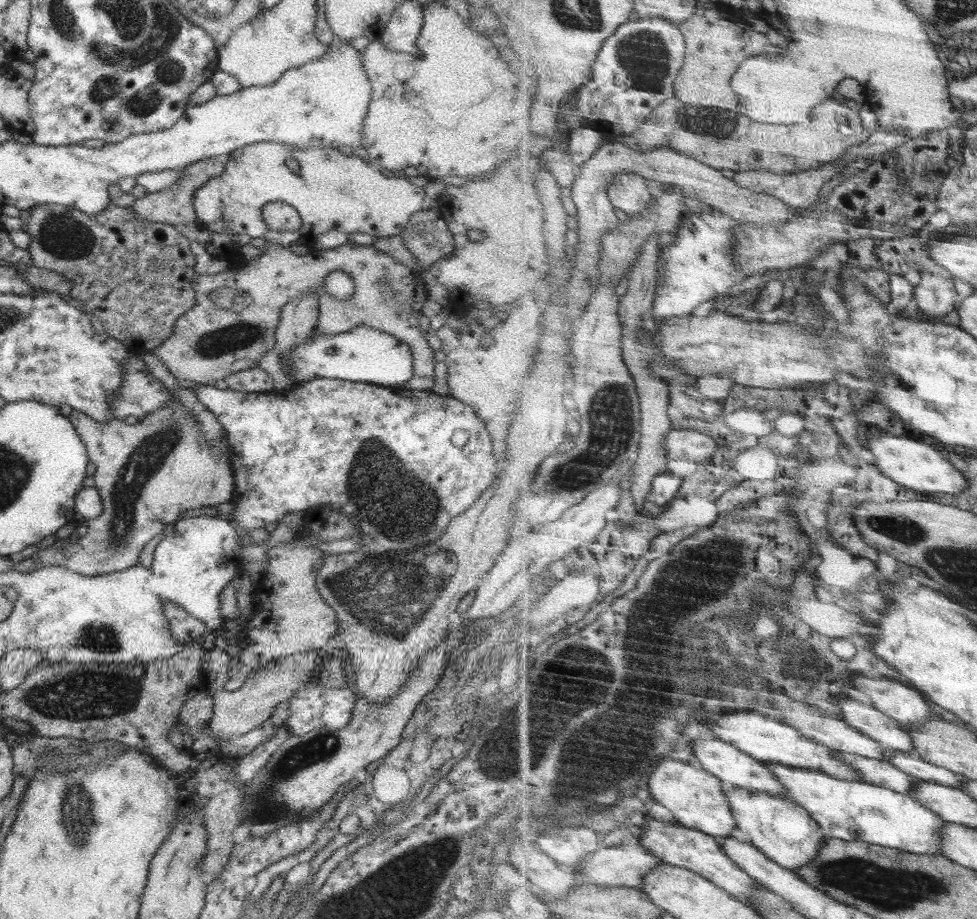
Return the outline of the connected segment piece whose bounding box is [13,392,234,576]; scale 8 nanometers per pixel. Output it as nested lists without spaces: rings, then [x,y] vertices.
[[[170,393],[173,401],[170,400],[165,407],[140,418],[135,424],[127,424],[124,420],[116,418],[99,423],[83,412],[72,409],[66,418],[79,434],[87,450],[89,462],[96,466],[94,488],[101,496],[102,515],[78,524],[76,532],[70,538],[56,540],[46,550],[36,551],[30,560],[24,559],[18,562],[14,570],[26,574],[47,566],[60,566],[84,576],[105,575],[124,570],[137,564],[144,545],[157,533],[172,527],[174,522],[177,523],[182,518],[182,512],[199,509],[202,506],[216,506],[232,500],[234,478],[230,464],[214,456],[202,425],[176,396]]]

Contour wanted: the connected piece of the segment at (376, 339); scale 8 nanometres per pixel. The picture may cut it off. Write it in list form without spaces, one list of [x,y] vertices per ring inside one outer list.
[[[357,326],[350,332],[331,335],[317,332],[294,347],[289,356],[293,364],[293,373],[290,376],[293,380],[340,380],[350,384],[397,387],[408,382],[414,375],[410,347],[394,336],[369,326]]]

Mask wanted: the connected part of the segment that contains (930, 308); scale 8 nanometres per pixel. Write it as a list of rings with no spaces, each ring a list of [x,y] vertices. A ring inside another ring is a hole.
[[[926,271],[922,282],[915,287],[919,308],[931,320],[942,320],[952,310],[958,309],[960,292],[956,290],[953,278]]]

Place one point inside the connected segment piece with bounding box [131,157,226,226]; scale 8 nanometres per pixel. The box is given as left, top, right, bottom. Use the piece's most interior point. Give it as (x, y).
(174, 205)

